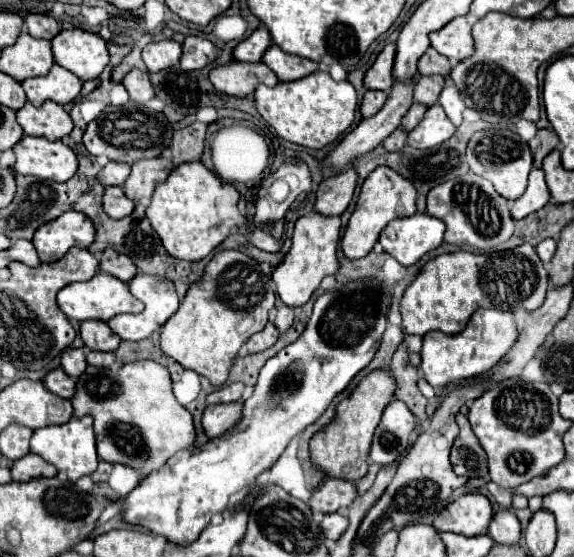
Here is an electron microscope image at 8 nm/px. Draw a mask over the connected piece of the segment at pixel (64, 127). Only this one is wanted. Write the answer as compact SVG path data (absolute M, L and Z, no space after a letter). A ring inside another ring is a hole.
M26 101L26 105L16 111L16 119L24 129L24 135L46 137L50 141L62 139L72 131L70 115L54 101L46 101L40 107L34 107L30 101Z

